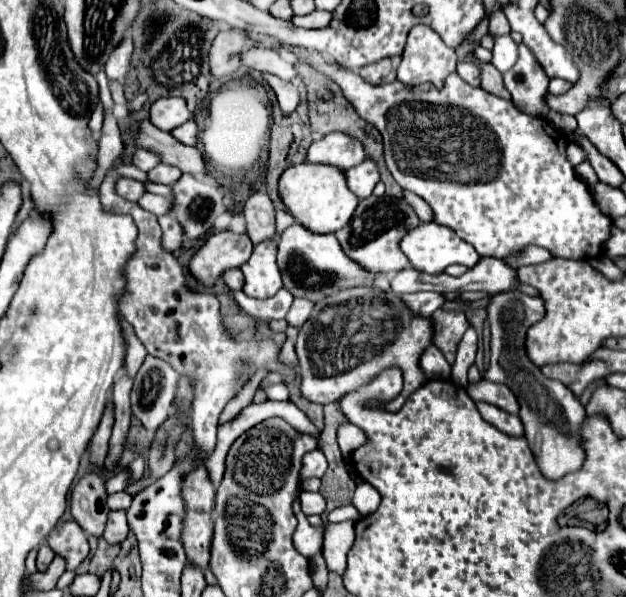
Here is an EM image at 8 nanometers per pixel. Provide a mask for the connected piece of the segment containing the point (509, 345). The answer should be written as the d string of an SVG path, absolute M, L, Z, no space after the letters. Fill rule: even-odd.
M510 290L508 294L492 296L488 308L488 320L492 328L492 358L484 378L490 382L506 384L516 394L520 402L520 418L526 430L526 440L544 478L558 480L564 478L568 472L580 470L584 462L580 438L580 428L586 420L584 406L562 382L544 378L540 368L536 368L528 360L524 350L526 330L546 316L544 302L524 292Z

